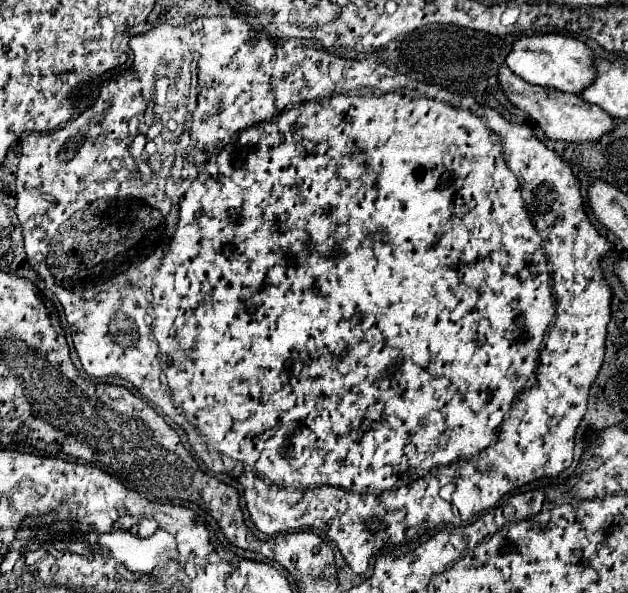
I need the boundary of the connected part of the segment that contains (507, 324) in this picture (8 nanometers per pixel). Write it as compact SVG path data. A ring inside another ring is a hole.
M237 16L200 17L188 26L162 24L146 34L132 36L130 48L134 52L134 78L120 76L118 80L102 82L98 98L78 118L66 122L62 128L50 134L28 134L20 142L22 156L16 174L16 214L24 230L26 256L30 266L46 282L46 288L50 288L60 300L66 320L72 328L74 348L88 376L122 376L128 380L140 394L144 394L152 404L162 408L178 426L184 428L184 432L190 436L190 446L208 466L208 470L228 474L237 480L236 461L246 464L242 473L248 472L248 484L242 484L244 502L250 512L250 520L260 532L270 536L280 532L286 534L300 526L330 530L326 536L338 546L346 564L358 574L368 570L370 558L378 552L404 546L409 537L419 538L440 522L454 526L464 524L474 514L492 508L510 490L530 484L538 478L554 478L572 464L574 434L582 416L586 414L588 390L598 376L604 358L612 294L598 262L612 248L612 244L590 224L582 206L580 182L572 174L570 166L556 152L546 148L534 136L528 124L506 122L497 110L480 105L472 96L465 94L450 90L442 90L442 94L434 96L422 94L420 81L408 80L408 76L400 76L386 64L378 62L376 52L382 48L358 52L356 48L320 46L318 42L304 42L300 38L272 38L254 30ZM185 61L190 64L191 72L187 109L192 117L192 142L198 144L198 128L232 128L232 136L242 132L234 142L224 142L224 148L216 154L216 158L200 164L200 176L184 194L168 194L168 188L164 188L160 182L152 182L136 166L136 160L144 156L146 144L150 141L145 135L134 132L139 130L141 122L130 127L130 121L140 121L139 116L144 116L148 103L156 93L155 82L171 75L172 69L173 79L179 77L178 72L184 71ZM534 368L536 384L526 390L526 382L534 374ZM458 458L464 458L464 462L446 466Z

